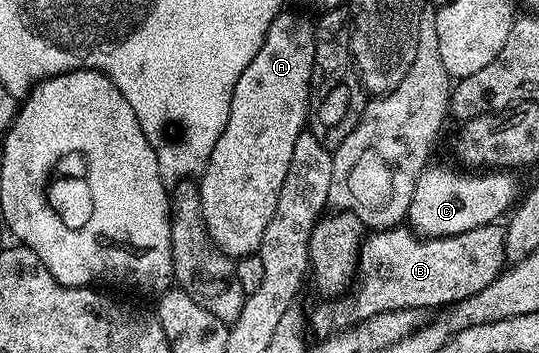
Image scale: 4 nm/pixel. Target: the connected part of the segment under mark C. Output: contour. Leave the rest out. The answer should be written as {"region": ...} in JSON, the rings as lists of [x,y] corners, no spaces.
{"region":[[[427,166],[412,194],[409,227],[429,238],[464,234],[485,224],[501,221],[519,203],[518,184],[506,170],[482,170],[479,173],[479,176],[473,176],[470,172],[457,172],[454,168]]]}

